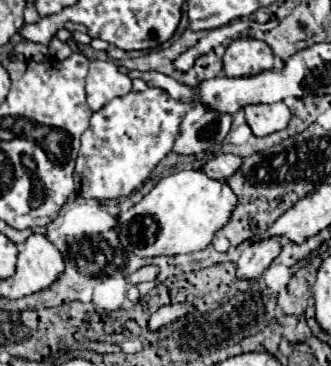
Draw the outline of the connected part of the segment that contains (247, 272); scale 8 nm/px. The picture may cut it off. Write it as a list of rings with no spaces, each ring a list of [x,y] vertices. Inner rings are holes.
[[[270,237],[260,243],[252,243],[246,247],[236,261],[236,277],[238,279],[260,279],[264,269],[278,257],[280,253],[280,239]]]

